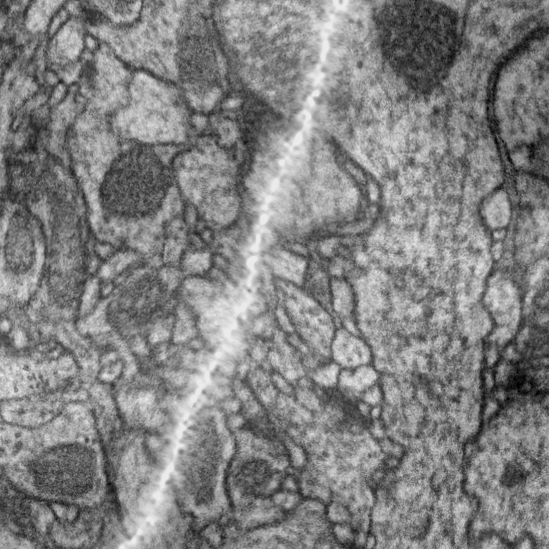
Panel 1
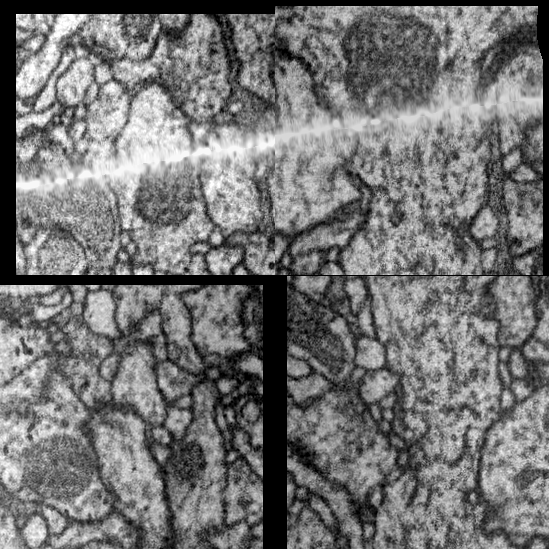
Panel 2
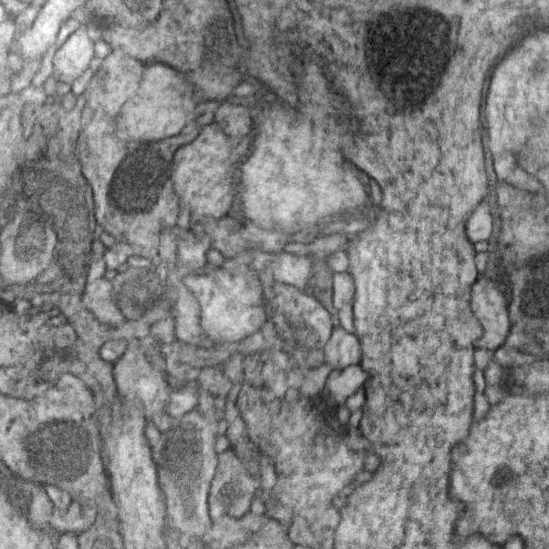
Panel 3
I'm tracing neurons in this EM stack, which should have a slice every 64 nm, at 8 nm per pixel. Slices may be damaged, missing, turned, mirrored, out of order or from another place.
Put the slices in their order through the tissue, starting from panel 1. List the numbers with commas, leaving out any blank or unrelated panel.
1, 3, 2

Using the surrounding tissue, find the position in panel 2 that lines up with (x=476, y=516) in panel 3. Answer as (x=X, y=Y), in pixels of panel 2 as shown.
(x=502, y=517)

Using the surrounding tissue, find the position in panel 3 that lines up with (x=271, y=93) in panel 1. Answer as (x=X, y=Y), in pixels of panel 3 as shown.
(x=282, y=84)

